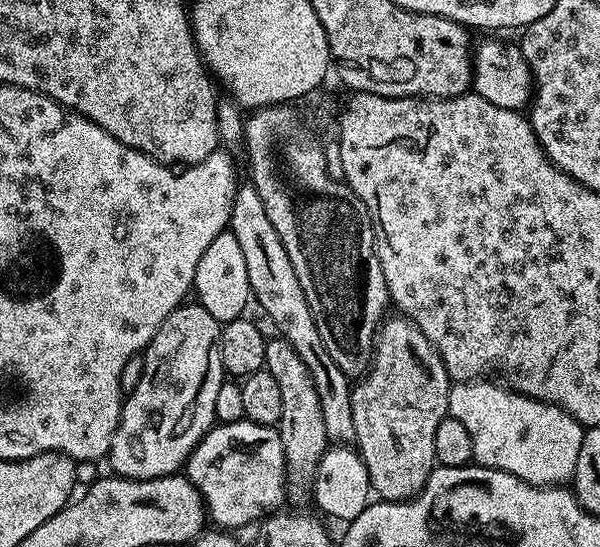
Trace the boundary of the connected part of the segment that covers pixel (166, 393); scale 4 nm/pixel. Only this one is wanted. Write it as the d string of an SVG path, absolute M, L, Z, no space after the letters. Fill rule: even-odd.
M184 304L178 306L174 312L161 324L161 328L157 328L157 332L153 336L153 340L147 345L143 351L143 371L141 372L141 380L137 384L137 388L133 388L126 395L123 403L122 416L119 418L119 427L113 440L111 441L111 452L109 455L109 463L116 475L120 478L160 478L166 474L178 474L186 467L187 457L194 452L197 444L212 426L216 425L215 409L217 408L217 392L221 389L221 384L225 380L225 371L223 361L221 360L221 348L219 347L219 331L221 324L213 316L209 316L209 312L205 312L205 308L198 304Z

